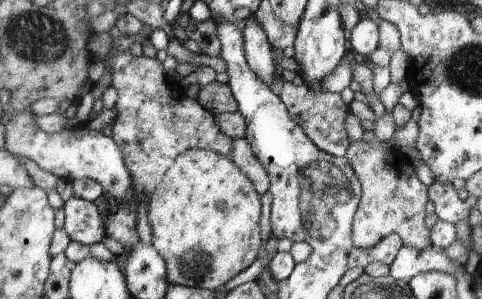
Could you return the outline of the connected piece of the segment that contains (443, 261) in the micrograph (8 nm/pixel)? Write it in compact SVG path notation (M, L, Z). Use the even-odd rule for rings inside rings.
M404 245L389 265L389 274L394 279L406 281L406 283L415 275L426 272L445 273L458 279L460 271L462 271L460 267L465 269L458 260L450 259L444 250L436 246L431 245L420 250Z

